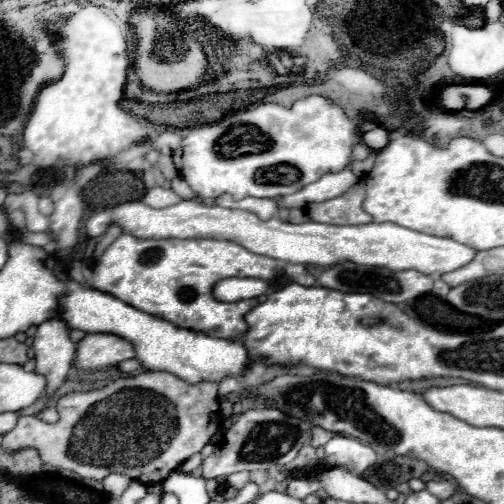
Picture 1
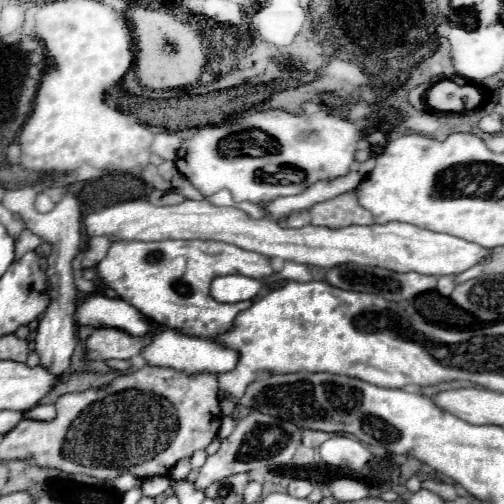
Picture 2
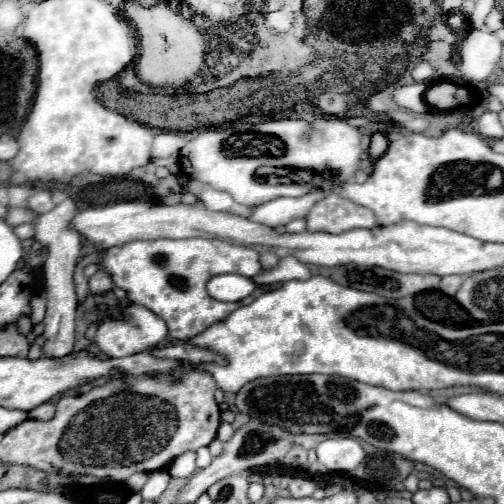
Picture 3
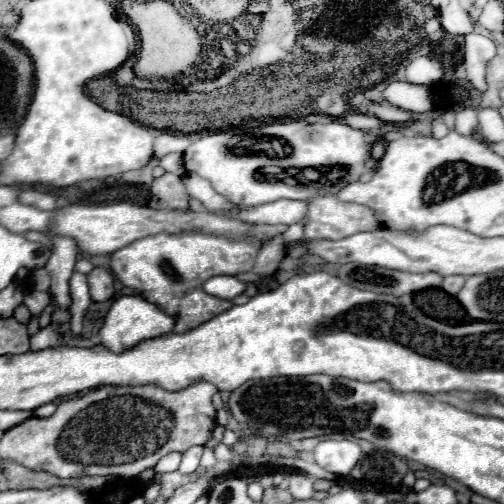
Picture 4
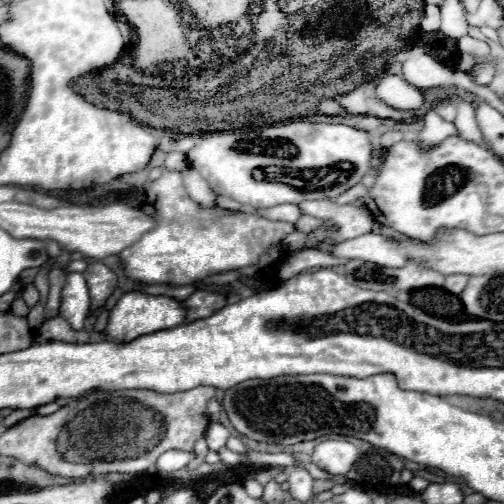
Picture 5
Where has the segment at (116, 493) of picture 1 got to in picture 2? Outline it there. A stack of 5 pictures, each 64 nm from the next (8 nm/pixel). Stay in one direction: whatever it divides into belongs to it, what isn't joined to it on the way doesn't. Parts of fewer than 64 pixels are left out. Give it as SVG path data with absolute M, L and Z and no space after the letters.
M124 474L124 476L118 476L116 480L112 480L110 486L116 488L118 492L128 492L132 488L140 488L142 480L138 476L134 476L134 474Z

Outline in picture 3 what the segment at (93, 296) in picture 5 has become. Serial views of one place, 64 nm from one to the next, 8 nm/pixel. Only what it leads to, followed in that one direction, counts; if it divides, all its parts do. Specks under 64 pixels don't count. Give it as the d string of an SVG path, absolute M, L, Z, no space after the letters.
M98 270L92 278L90 278L90 292L92 294L106 294L112 290L112 280L104 270Z

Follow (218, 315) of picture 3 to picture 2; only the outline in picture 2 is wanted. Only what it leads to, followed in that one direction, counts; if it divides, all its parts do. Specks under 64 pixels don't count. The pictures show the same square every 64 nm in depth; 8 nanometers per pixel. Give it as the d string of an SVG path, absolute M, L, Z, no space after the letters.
M162 240L162 242L120 242L112 244L104 262L96 266L98 278L114 288L122 300L132 304L154 322L184 336L212 338L232 328L234 318L248 306L212 304L208 288L212 278L242 274L262 280L268 260L258 252L248 252L224 242L208 240Z

